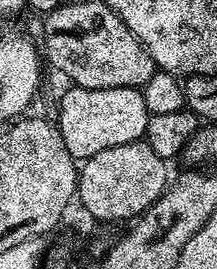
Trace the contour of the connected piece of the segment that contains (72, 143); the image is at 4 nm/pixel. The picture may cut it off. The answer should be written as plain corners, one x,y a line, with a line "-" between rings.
72,86
62,90
61,108
57,111
55,122
67,145
67,153
78,161
95,157
103,149
115,149
115,145
127,145
145,139
149,124
149,110
143,105
143,93
136,87
119,89
83,89

